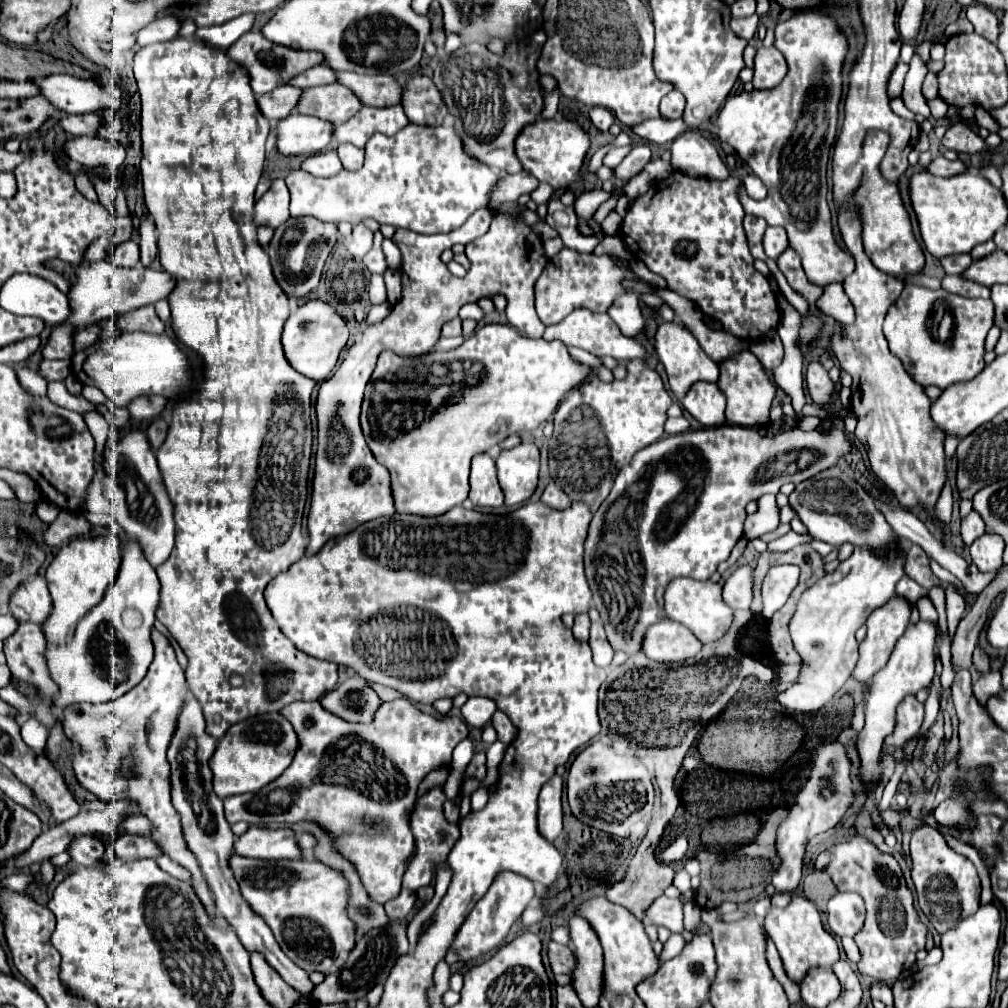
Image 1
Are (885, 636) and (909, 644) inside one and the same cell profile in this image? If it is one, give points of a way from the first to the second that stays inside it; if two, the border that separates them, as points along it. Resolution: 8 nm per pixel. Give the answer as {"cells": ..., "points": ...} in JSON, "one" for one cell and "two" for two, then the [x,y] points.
{"cells":"two","points":[[868,686],[873,676],[887,665],[896,643],[910,625]]}

